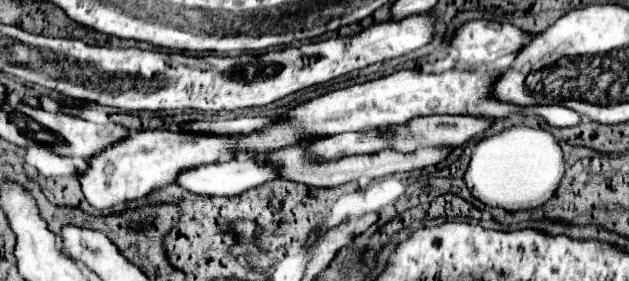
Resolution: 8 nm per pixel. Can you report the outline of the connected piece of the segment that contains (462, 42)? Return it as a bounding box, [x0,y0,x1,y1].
[453,20,529,71]

